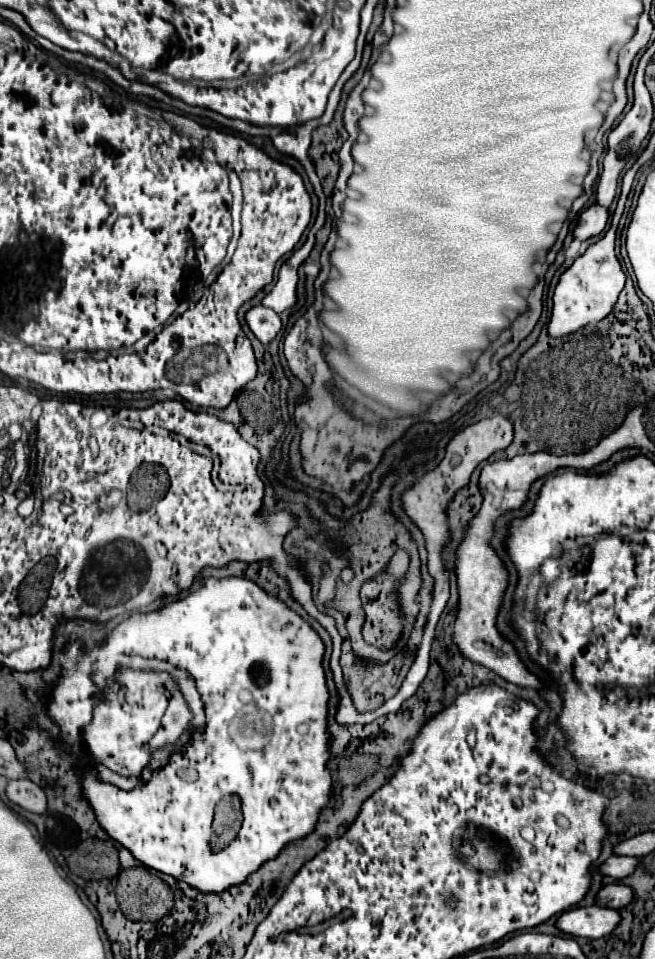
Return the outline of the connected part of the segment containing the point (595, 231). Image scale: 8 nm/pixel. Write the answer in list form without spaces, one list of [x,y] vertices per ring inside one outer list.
[[[600,205],[588,207],[584,213],[580,213],[576,229],[574,229],[574,241],[586,241],[590,237],[596,237],[602,233],[608,221],[608,209],[602,209]]]

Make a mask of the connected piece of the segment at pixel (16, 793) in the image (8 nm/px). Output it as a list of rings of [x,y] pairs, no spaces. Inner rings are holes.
[[[30,779],[8,781],[6,797],[12,803],[16,803],[22,809],[32,811],[32,813],[42,813],[42,809],[46,809],[46,795],[44,795],[44,791],[36,783],[32,783]]]

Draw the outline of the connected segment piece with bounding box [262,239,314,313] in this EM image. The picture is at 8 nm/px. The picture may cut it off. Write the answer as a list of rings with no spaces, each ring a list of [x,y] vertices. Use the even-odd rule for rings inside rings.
[[[312,239],[306,241],[306,245],[302,245],[300,249],[296,249],[290,259],[280,267],[280,275],[278,275],[278,283],[274,285],[274,289],[264,297],[262,305],[270,307],[276,313],[282,313],[286,309],[292,309],[296,305],[296,285],[298,285],[298,267],[302,265],[302,261],[310,255],[312,251]]]

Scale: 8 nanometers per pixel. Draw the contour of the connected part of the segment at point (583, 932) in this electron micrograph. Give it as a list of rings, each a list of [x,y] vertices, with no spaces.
[[[580,907],[564,911],[556,919],[556,929],[570,937],[586,937],[586,939],[600,939],[608,935],[614,925],[618,925],[618,911],[606,907]]]

